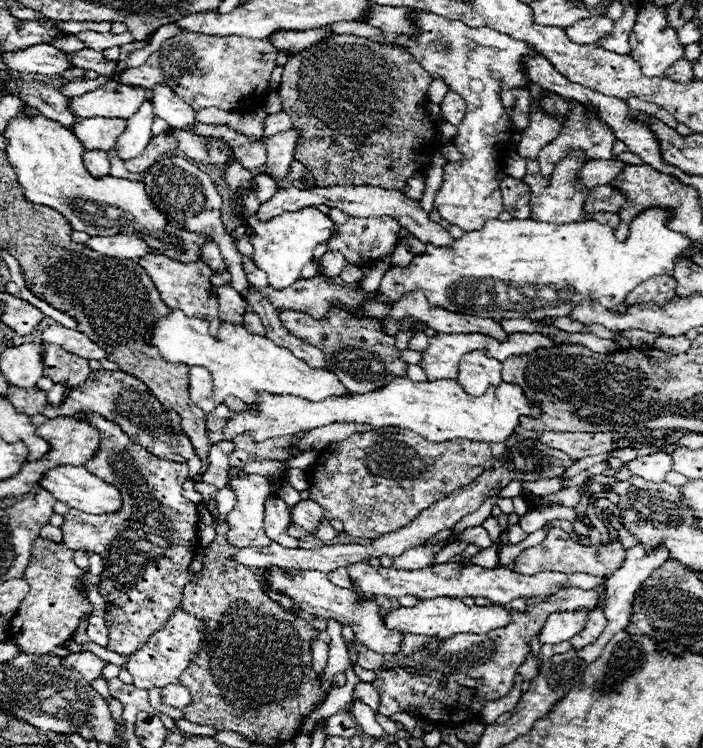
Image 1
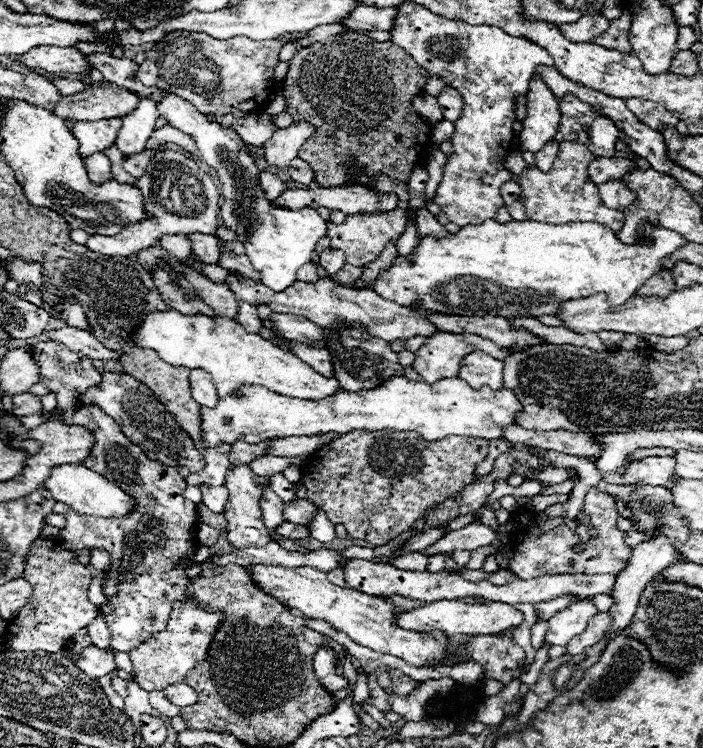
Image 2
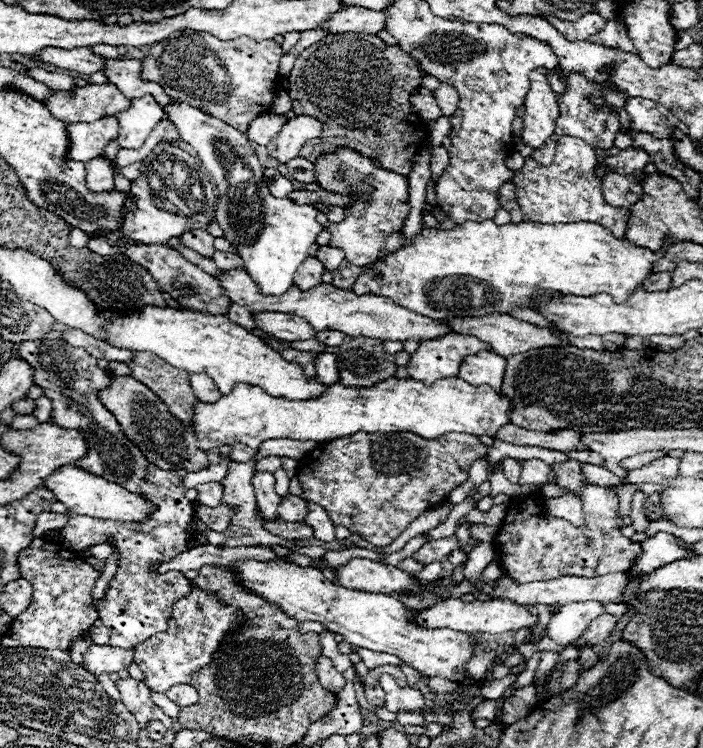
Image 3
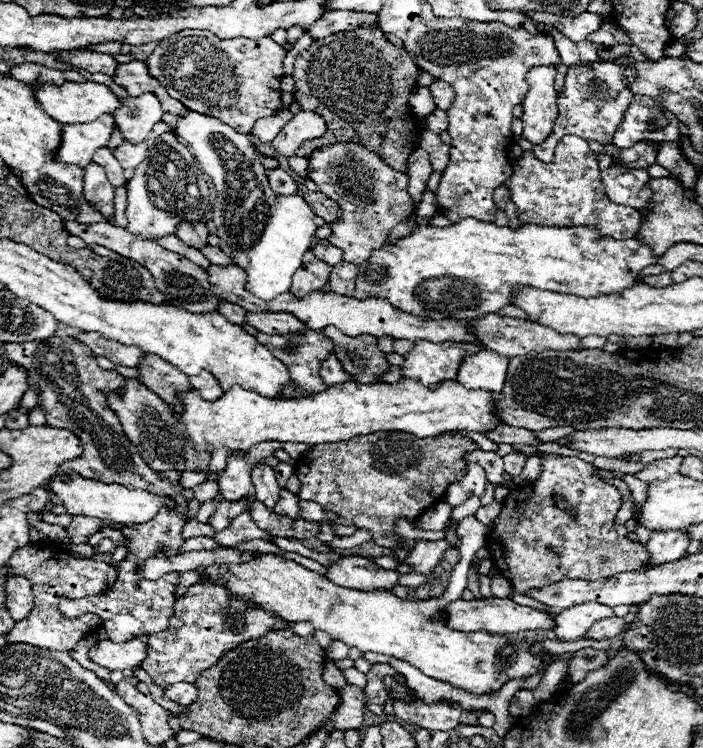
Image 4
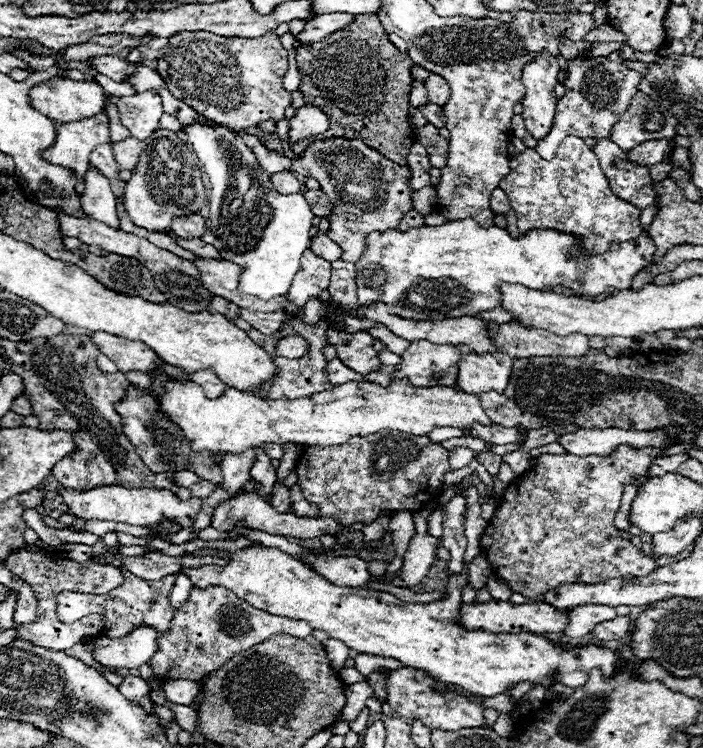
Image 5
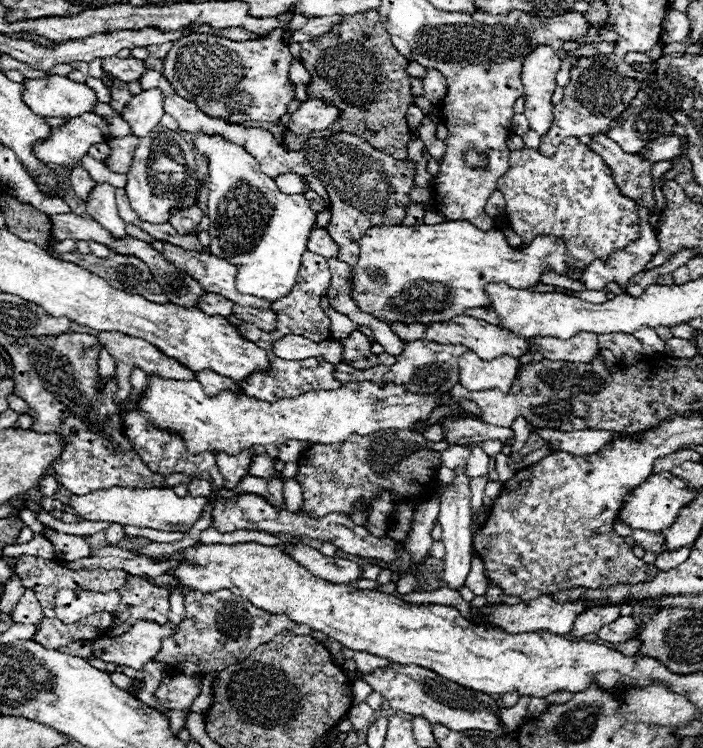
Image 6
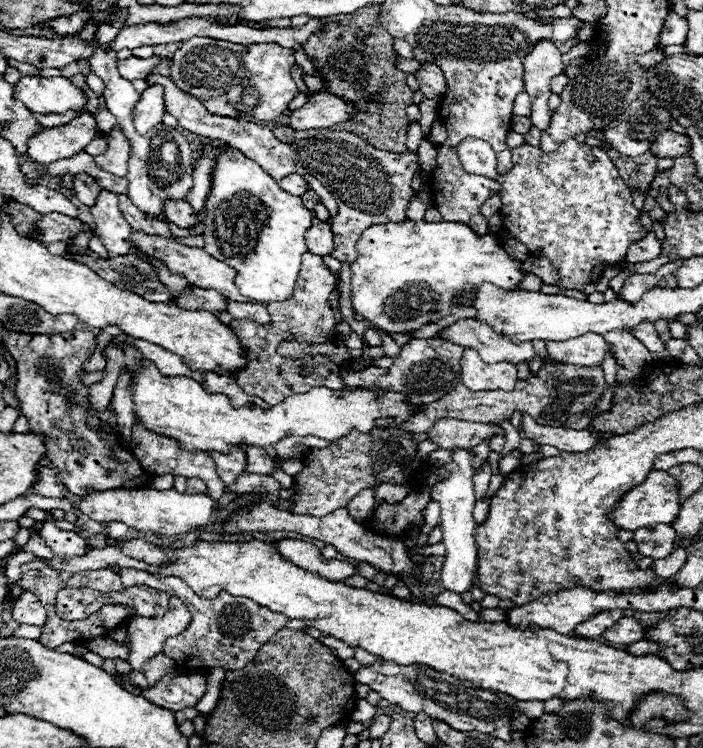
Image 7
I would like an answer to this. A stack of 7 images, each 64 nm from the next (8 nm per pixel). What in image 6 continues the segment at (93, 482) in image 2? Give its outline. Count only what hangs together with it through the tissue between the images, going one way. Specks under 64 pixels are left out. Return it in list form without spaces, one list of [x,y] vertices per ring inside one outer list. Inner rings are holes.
[[[108,488],[108,490],[94,490],[84,496],[70,494],[68,506],[84,520],[100,520],[100,522],[118,522],[138,528],[154,528],[154,530],[168,530],[168,532],[188,532],[194,522],[200,518],[206,498],[194,496],[176,496],[172,488]]]

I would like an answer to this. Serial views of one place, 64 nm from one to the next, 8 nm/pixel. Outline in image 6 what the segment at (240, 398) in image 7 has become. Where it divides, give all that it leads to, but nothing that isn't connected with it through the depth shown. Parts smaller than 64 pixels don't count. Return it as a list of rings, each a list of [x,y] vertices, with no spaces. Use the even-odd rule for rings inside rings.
[[[200,370],[200,372],[196,372],[196,380],[202,384],[202,388],[204,388],[204,392],[208,396],[220,394],[224,390],[236,390],[236,392],[240,392],[240,388],[230,378],[218,376],[218,374],[214,374],[214,370]]]

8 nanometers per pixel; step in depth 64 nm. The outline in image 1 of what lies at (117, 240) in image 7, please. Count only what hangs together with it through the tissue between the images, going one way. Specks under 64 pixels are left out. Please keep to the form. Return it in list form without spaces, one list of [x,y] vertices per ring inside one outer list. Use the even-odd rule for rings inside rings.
[[[84,150],[84,166],[96,178],[110,174],[110,162],[104,150]]]

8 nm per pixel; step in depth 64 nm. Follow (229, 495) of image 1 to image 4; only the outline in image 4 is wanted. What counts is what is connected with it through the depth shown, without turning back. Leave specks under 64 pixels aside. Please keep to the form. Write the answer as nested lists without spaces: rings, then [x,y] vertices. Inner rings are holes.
[[[210,480],[200,484],[200,486],[196,486],[196,488],[192,488],[192,490],[194,490],[194,498],[198,502],[210,502],[210,500],[214,500],[220,494],[218,482],[210,482]]]

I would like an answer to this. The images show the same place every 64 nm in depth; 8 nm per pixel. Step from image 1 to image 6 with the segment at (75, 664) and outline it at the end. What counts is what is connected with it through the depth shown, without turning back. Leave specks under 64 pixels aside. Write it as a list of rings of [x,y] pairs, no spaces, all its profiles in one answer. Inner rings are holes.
[[[178,582],[178,586],[170,594],[170,622],[168,624],[160,626],[160,624],[154,624],[154,622],[138,620],[124,636],[96,638],[96,640],[92,640],[94,656],[100,658],[102,662],[110,662],[110,664],[116,664],[116,666],[128,666],[128,668],[134,668],[134,670],[142,670],[142,666],[160,652],[162,640],[168,638],[170,634],[174,634],[174,628],[184,620],[184,588],[186,586],[182,582]]]

